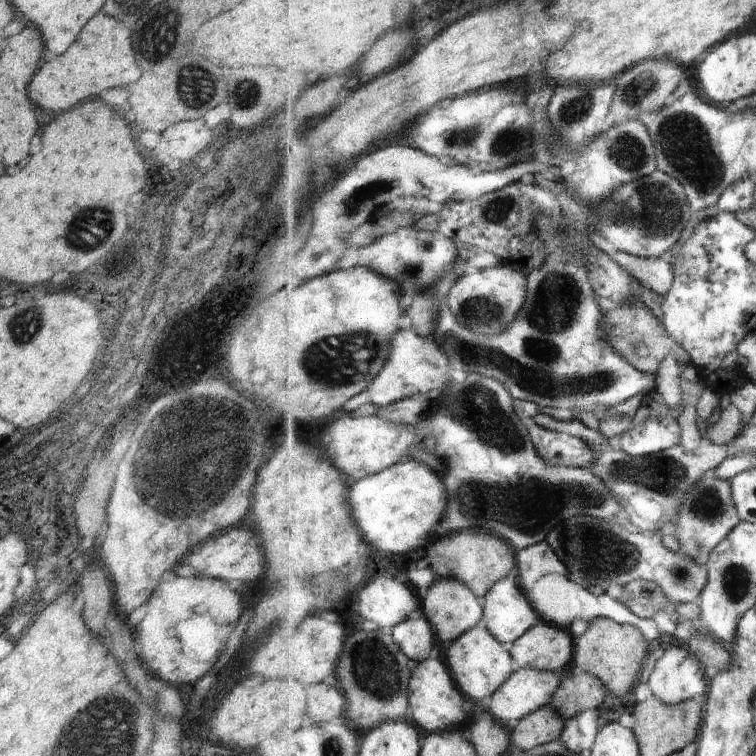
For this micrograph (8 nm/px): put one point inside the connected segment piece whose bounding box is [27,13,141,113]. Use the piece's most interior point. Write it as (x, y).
(101, 58)

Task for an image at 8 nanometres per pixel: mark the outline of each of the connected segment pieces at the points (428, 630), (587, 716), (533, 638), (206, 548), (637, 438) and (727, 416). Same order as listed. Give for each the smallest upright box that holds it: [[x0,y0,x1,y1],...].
[[393,616,439,665],[561,709,605,754],[513,622,577,676],[183,530,264,582],[621,416,683,456],[704,400,748,446]]

